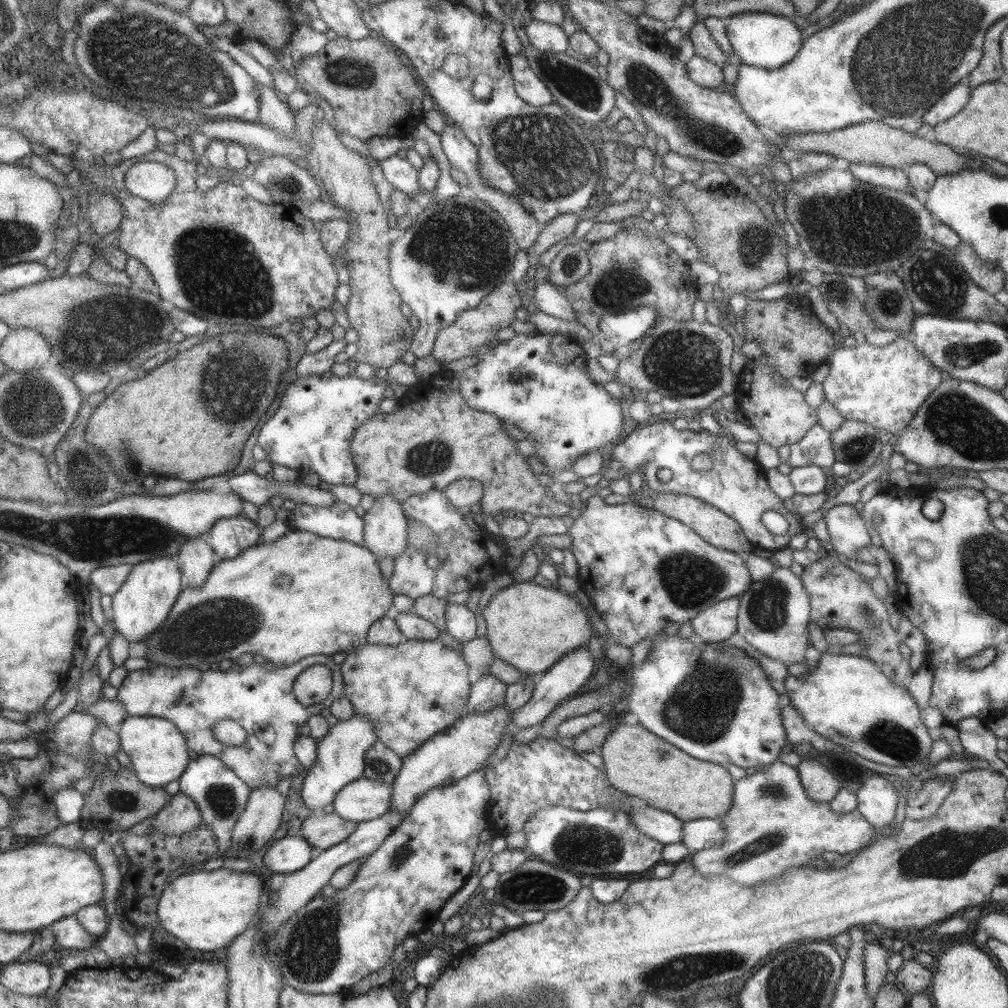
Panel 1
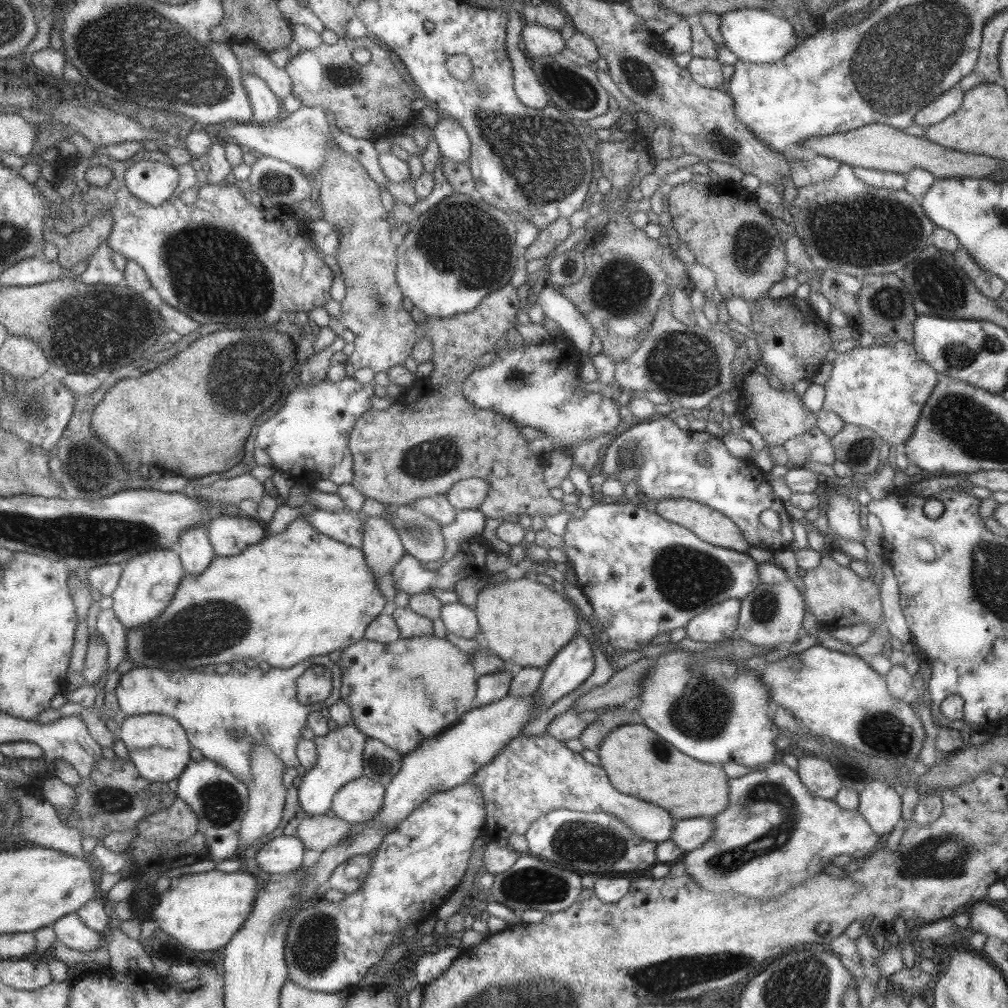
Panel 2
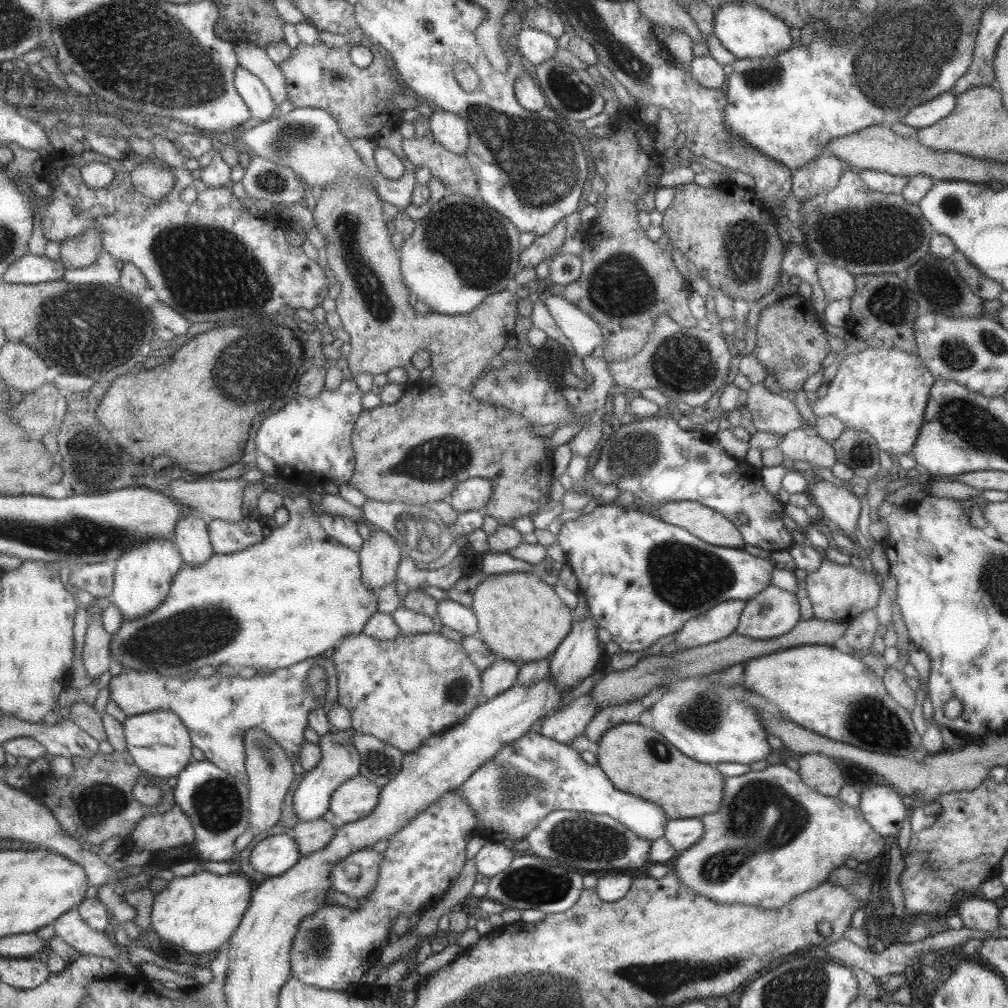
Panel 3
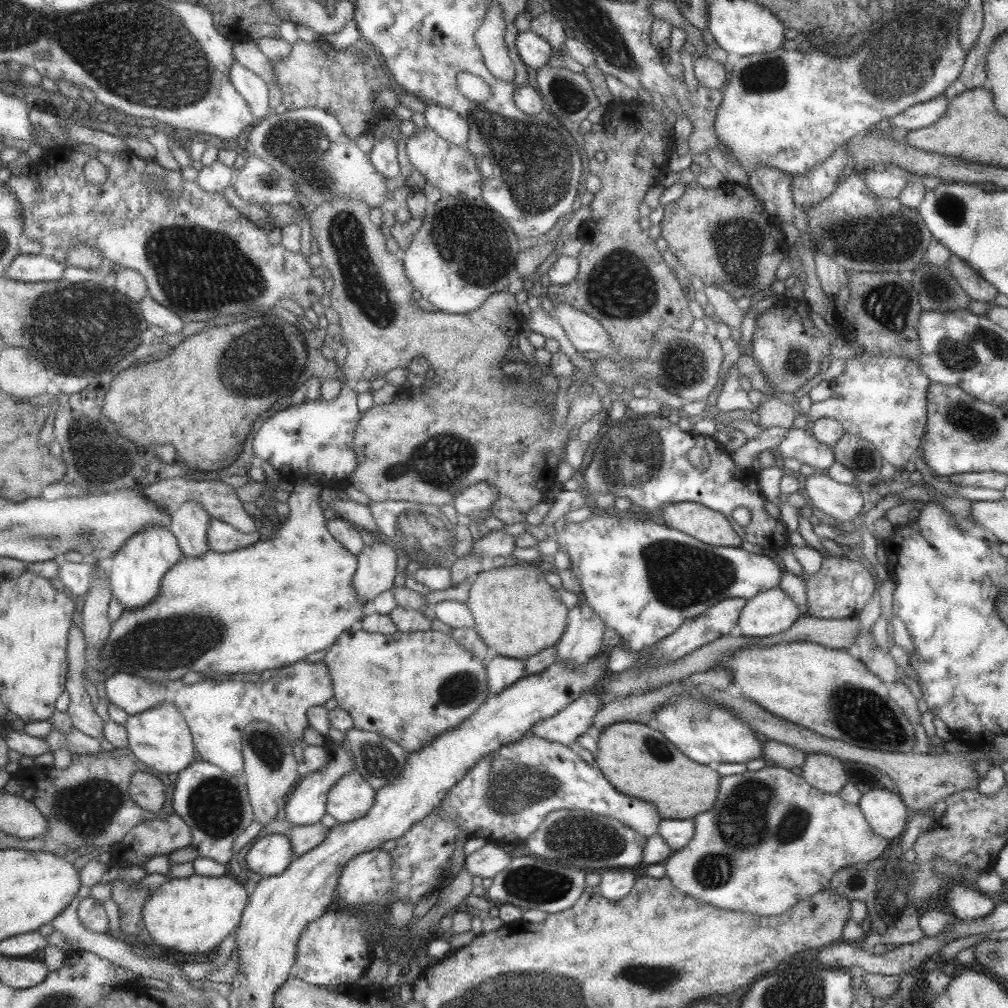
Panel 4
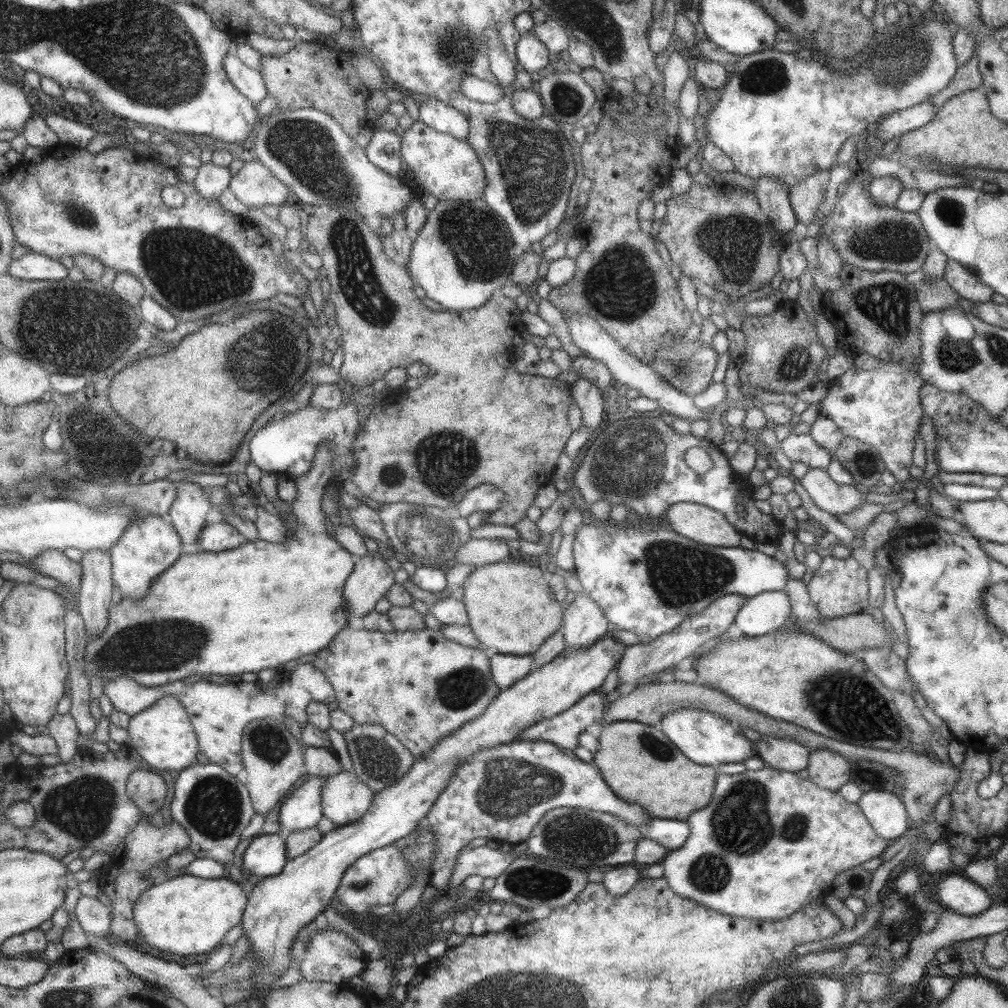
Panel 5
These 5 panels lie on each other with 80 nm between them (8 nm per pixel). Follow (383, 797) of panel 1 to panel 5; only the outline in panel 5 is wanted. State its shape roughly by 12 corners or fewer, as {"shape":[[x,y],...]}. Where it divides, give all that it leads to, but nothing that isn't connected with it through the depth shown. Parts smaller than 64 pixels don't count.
{"shape":[[353,772],[321,786],[322,816],[335,825],[361,818],[375,793]]}

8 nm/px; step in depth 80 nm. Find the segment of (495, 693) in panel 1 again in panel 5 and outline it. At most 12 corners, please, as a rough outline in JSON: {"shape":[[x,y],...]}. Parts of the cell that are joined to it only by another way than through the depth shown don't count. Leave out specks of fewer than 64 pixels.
{"shape":[[495,653],[493,682],[505,690],[532,668],[532,655]]}

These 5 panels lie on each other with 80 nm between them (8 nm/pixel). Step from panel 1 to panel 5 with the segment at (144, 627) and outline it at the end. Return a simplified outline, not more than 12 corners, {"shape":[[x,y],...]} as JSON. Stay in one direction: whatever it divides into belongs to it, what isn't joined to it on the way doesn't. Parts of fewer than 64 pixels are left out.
{"shape":[[138,514],[108,548],[122,598],[144,595],[179,558],[160,515]]}

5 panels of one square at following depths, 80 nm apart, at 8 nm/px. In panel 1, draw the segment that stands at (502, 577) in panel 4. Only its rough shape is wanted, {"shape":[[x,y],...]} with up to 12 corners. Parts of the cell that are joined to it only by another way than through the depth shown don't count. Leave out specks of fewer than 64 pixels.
{"shape":[[516,579],[479,612],[493,655],[538,676],[591,633],[573,595]]}

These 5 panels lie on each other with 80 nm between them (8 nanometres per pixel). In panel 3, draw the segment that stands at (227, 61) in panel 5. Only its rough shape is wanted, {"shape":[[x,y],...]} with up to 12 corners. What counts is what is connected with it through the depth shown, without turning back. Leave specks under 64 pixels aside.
{"shape":[[238,66],[233,86],[251,118],[267,121],[277,105],[257,76]]}

